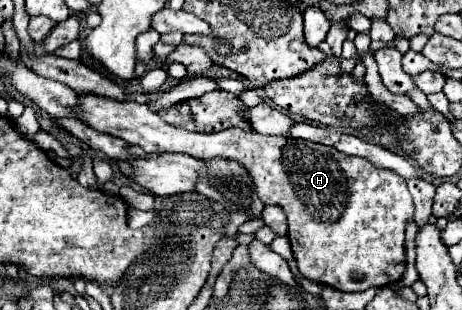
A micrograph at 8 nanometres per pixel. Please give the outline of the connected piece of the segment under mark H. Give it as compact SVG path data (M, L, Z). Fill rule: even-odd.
M94 94L80 96L82 118L94 130L104 134L112 134L122 138L128 144L140 146L148 154L188 154L198 160L212 158L228 158L240 162L256 182L256 194L264 204L282 206L288 216L288 240L292 244L292 254L298 264L298 270L304 278L314 280L318 284L332 286L342 292L364 292L372 286L388 286L402 278L406 270L404 258L404 228L408 222L414 222L414 204L410 192L406 188L406 180L396 172L380 170L372 166L364 158L352 158L332 150L328 146L320 146L316 142L284 138L284 136L264 136L256 132L246 132L240 128L228 128L218 134L198 134L188 132L184 128L176 128L166 124L156 112L152 112L146 104L138 102L114 102L110 98L100 98ZM354 274L362 274L362 278L354 278Z

